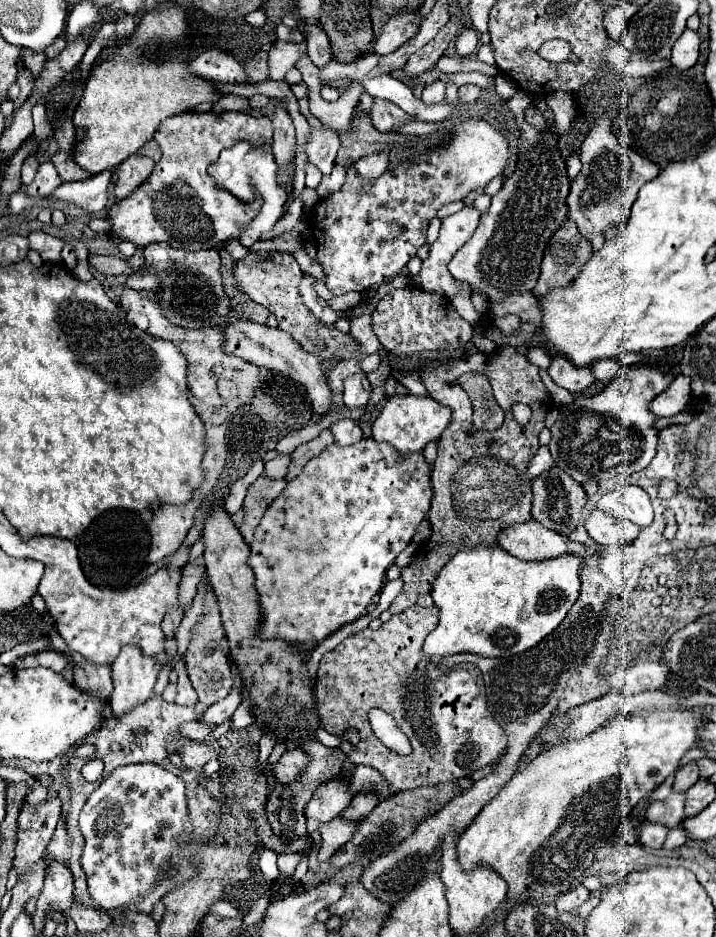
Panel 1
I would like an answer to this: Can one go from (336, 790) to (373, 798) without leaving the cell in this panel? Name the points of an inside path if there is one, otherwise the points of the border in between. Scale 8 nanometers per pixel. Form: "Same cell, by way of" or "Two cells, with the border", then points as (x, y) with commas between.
Two cells, with the border (341, 816), (341, 813), (351, 804), (351, 801), (353, 800), (353, 797), (356, 795), (356, 793)

